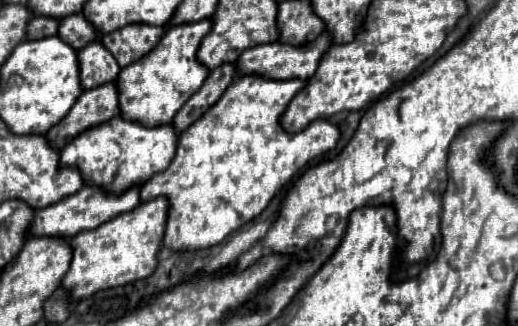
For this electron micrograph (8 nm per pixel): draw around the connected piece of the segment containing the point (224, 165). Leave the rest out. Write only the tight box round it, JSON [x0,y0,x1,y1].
[140,73,340,249]

